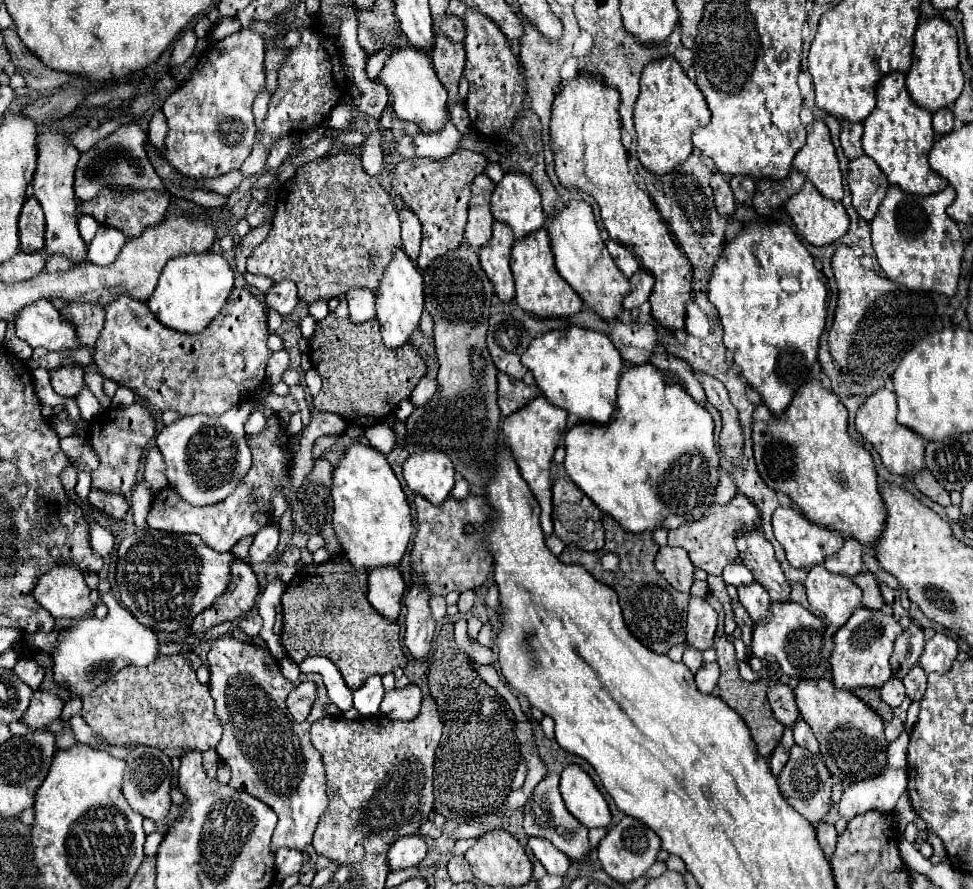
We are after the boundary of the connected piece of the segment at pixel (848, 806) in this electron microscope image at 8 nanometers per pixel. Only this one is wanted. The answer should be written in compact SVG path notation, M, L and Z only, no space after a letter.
M885 766L881 774L861 782L853 782L845 788L839 800L841 818L851 820L869 810L877 810L881 814L891 816L899 794L905 790L907 790L907 772Z

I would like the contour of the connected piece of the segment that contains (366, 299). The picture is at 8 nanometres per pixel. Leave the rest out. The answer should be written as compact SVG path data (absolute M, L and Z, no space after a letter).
M351 288L345 298L349 302L351 322L367 322L375 318L375 292L367 288Z

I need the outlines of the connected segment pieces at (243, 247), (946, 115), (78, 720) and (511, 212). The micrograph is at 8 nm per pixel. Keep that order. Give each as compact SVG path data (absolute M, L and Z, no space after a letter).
M269 222L261 224L259 228L251 228L249 234L243 236L243 240L237 244L237 248L235 248L235 258L237 258L237 270L239 270L241 274L247 272L245 262L247 262L247 258L251 256L251 252L253 252L253 250L255 250L255 248L257 248L265 238L267 238L269 228L271 228Z
M951 108L937 110L937 112L933 114L933 130L935 130L939 136L947 134L947 132L953 130L953 120L955 120L955 116L953 116L953 110L951 110Z
M73 716L69 722L71 722L71 728L73 728L73 732L75 732L75 736L77 736L77 740L79 740L81 744L91 744L91 742L103 742L103 744L107 744L105 740L95 738L95 736L91 734L91 728L85 724L85 720L83 720L81 716Z
M505 174L503 180L495 186L491 198L491 212L497 222L507 224L517 240L523 240L531 232L537 232L545 226L545 212L541 208L541 196L523 174Z

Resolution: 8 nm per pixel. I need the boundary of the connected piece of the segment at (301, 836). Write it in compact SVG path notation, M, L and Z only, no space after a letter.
M221 636L211 644L207 664L215 714L223 724L223 738L217 750L221 760L231 768L229 784L263 800L277 814L279 822L271 840L273 852L283 846L303 852L311 844L315 826L329 806L321 754L309 740L311 724L325 716L325 704L329 702L321 676L301 676L301 680L317 684L317 702L307 722L297 724L285 706L285 698L295 684L283 678L277 660L267 648L239 642L233 636Z

